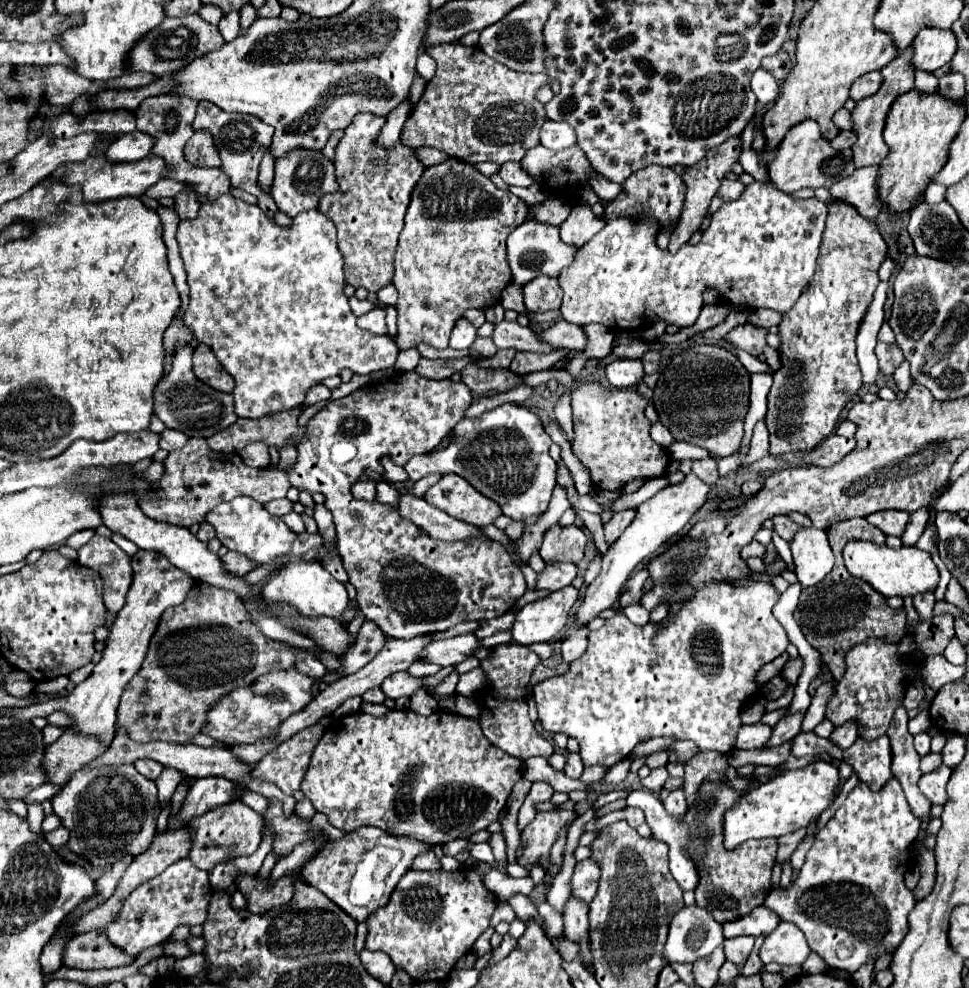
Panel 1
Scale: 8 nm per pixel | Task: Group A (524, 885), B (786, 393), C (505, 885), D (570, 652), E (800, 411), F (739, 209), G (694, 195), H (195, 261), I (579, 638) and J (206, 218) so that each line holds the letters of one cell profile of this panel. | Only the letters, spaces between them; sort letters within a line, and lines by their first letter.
A C
B E
D I
F
G
H J

